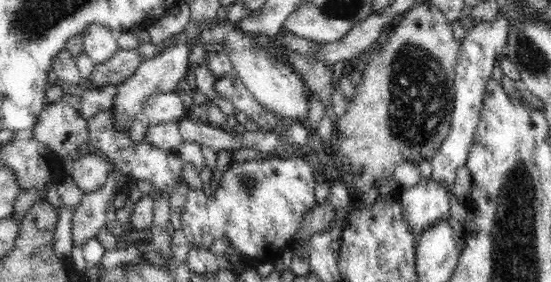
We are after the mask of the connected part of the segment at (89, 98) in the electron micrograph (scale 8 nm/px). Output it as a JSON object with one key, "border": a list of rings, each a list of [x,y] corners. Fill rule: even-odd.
{"border":[[[50,69],[48,71],[48,84],[60,84],[62,86],[63,94],[72,94],[80,96],[80,109],[78,114],[88,119],[91,115],[98,113],[100,110],[110,109],[110,105],[114,103],[114,97],[116,97],[116,86],[107,85],[101,90],[90,89],[84,84],[66,84],[62,82]]]}

